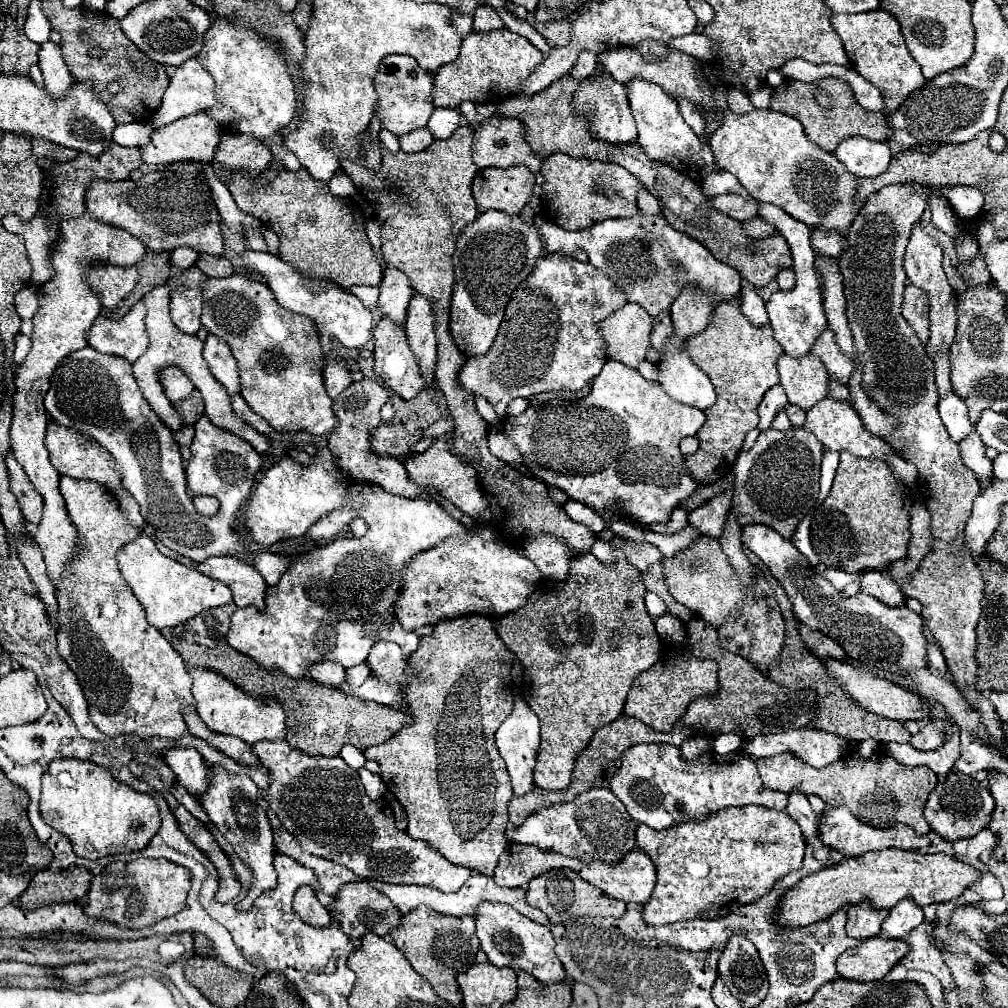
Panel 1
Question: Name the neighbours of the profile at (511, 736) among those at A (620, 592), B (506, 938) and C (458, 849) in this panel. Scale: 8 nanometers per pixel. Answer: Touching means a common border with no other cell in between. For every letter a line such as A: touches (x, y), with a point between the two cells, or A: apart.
A: touches (540, 734)
B: apart
C: touches (498, 748)

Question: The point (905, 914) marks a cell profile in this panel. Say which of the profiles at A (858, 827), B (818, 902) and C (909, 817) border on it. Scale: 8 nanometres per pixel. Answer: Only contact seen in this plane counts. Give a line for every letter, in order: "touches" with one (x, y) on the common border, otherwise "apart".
A: apart
B: touches (906, 898)
C: apart

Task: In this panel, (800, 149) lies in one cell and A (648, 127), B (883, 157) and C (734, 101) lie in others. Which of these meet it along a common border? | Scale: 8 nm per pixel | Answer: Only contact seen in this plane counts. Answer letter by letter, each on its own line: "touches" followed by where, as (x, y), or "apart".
A: touches (713, 156)
B: touches (845, 165)
C: touches (738, 112)

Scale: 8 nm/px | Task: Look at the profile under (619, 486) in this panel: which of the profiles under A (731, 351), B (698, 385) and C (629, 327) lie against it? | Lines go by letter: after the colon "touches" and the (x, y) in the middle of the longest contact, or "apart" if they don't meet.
A: touches (691, 473)
B: touches (677, 400)
C: touches (622, 363)

